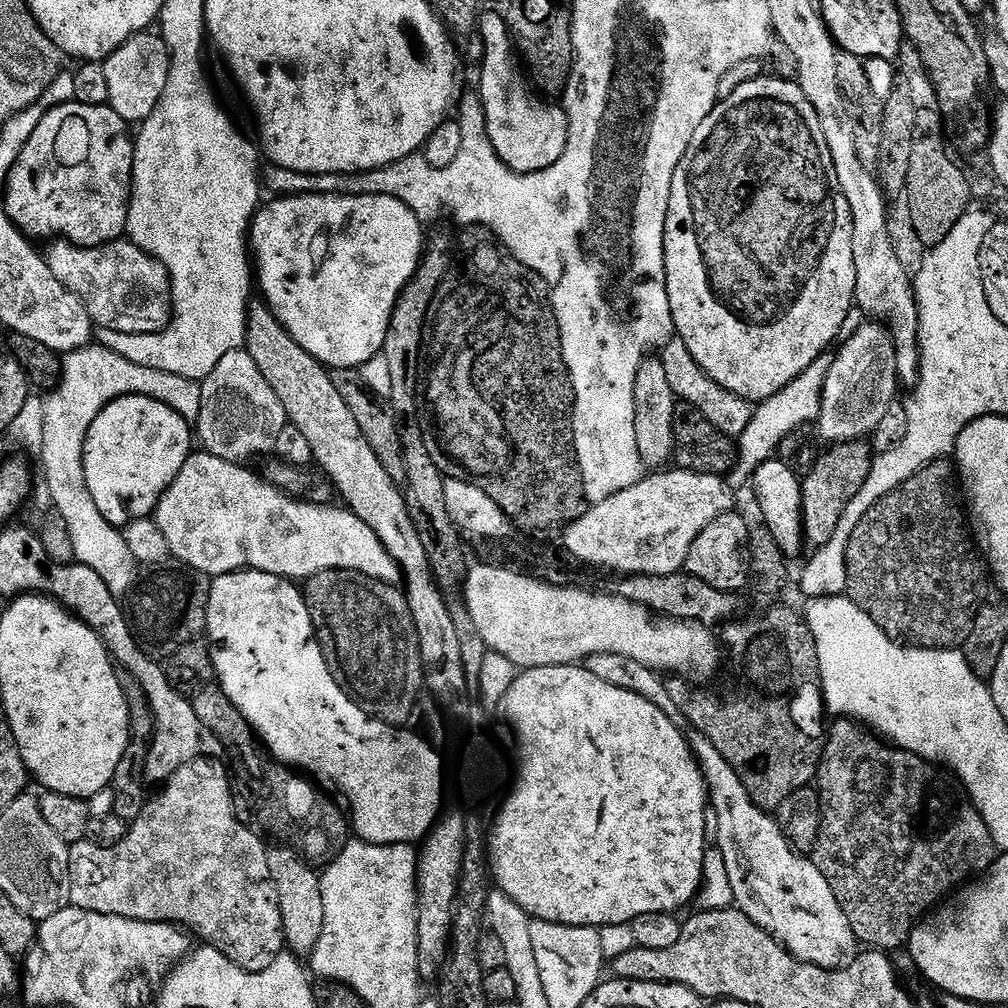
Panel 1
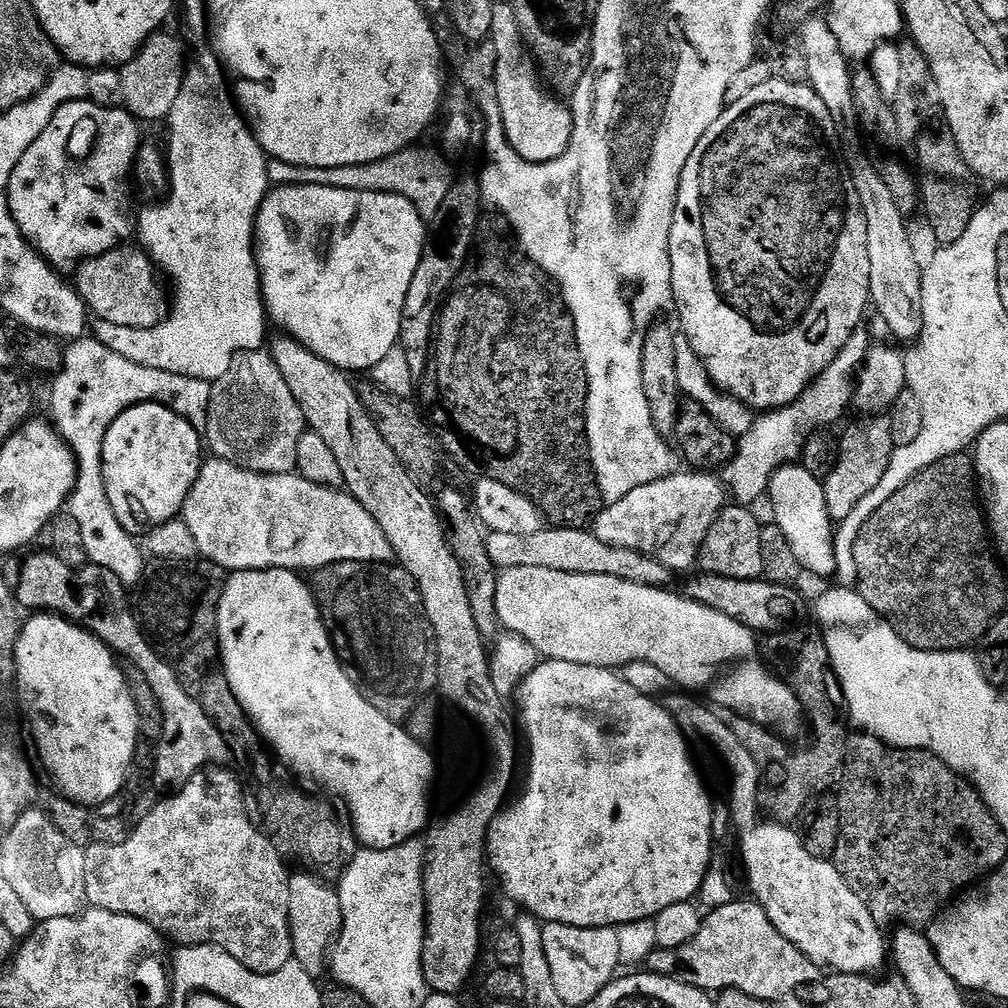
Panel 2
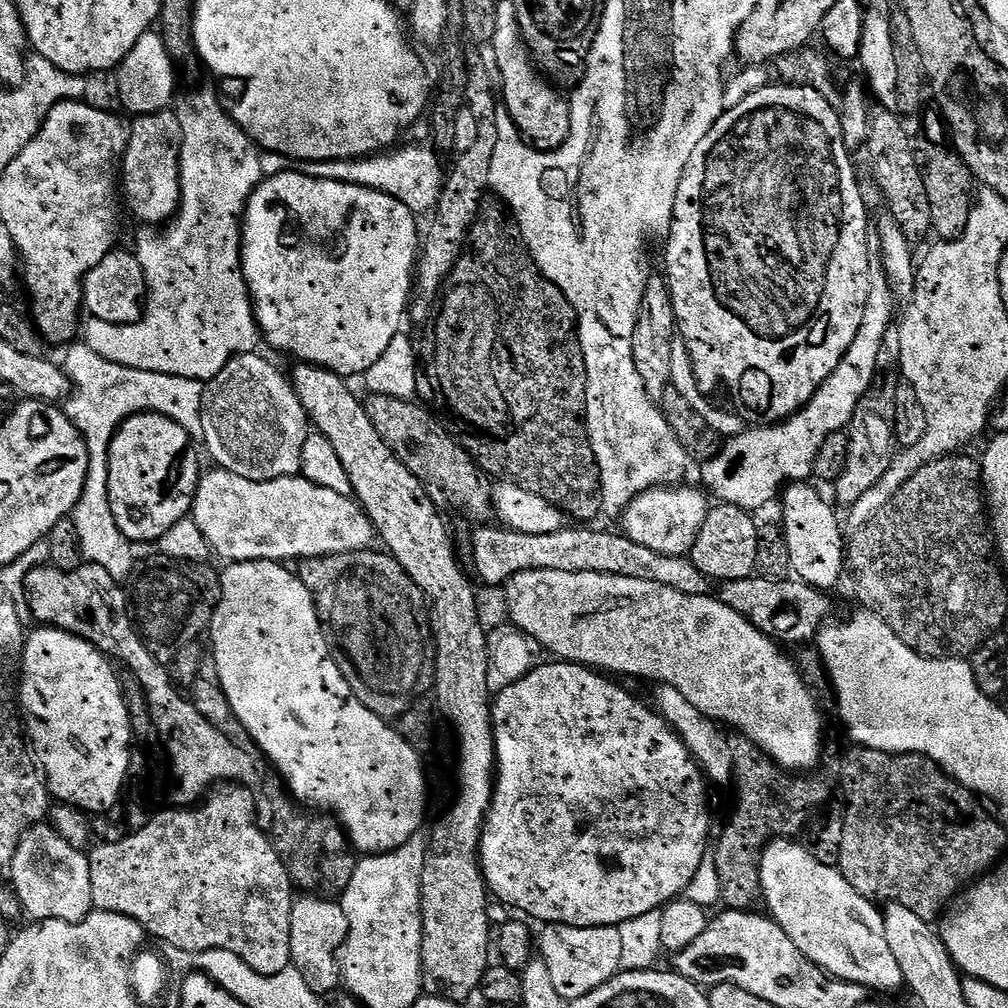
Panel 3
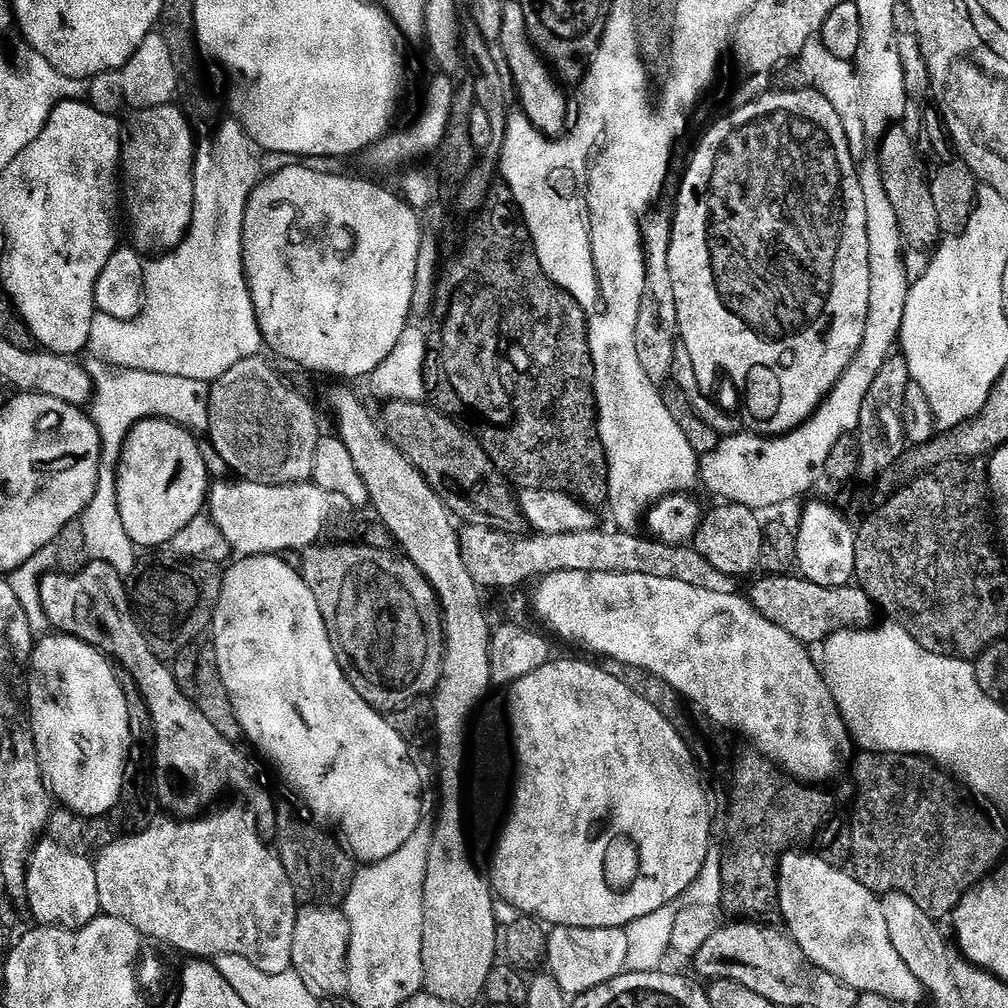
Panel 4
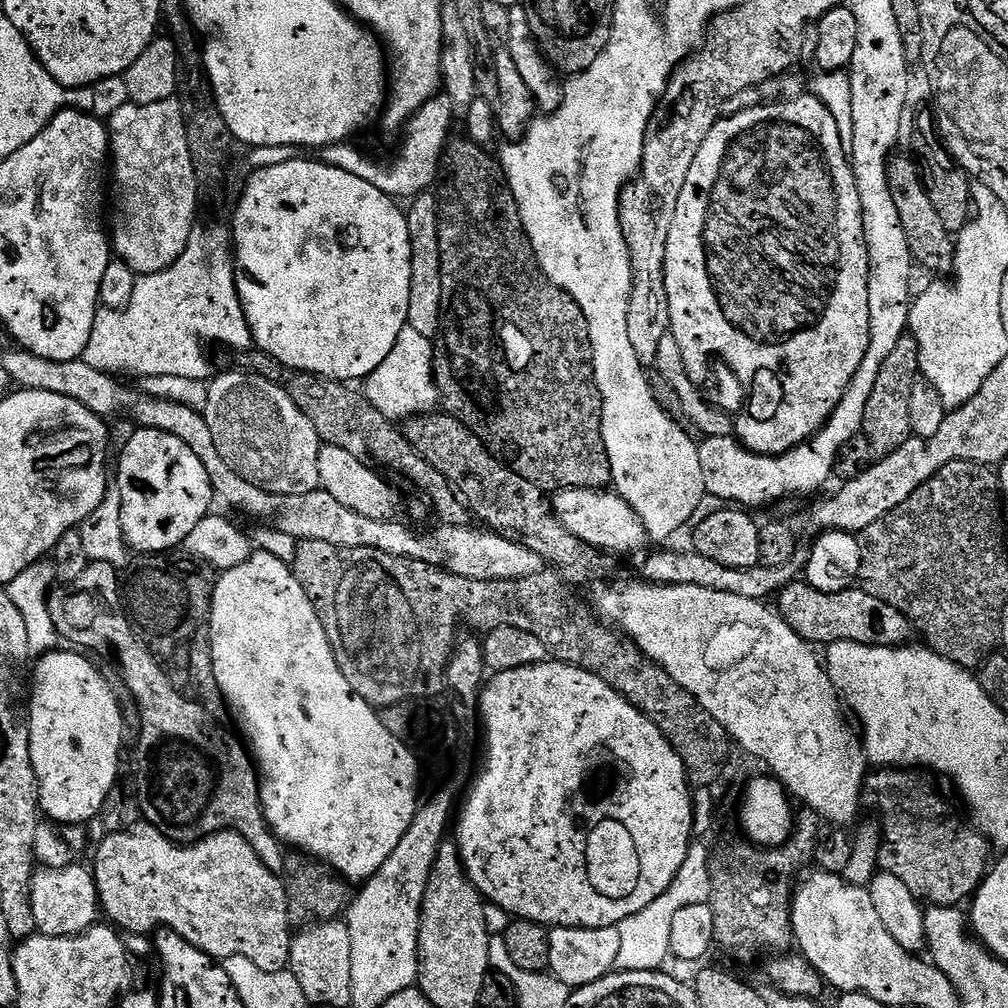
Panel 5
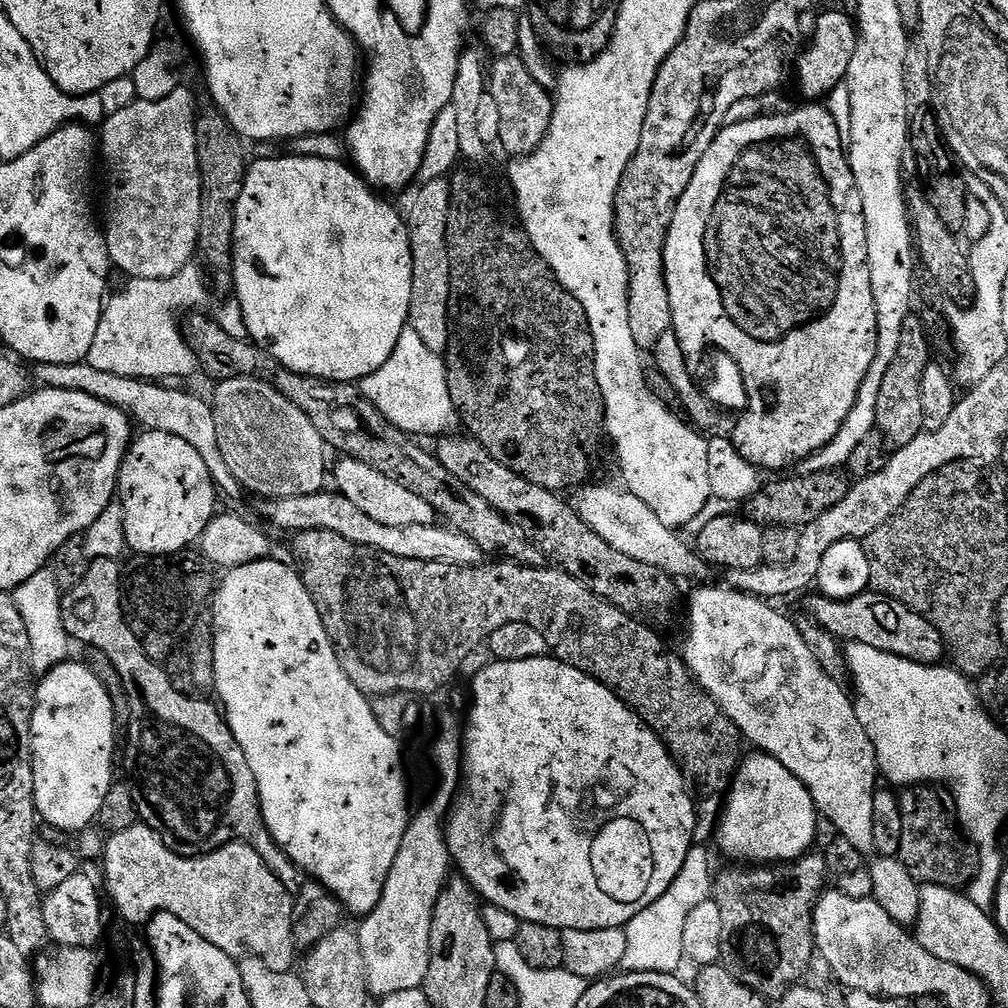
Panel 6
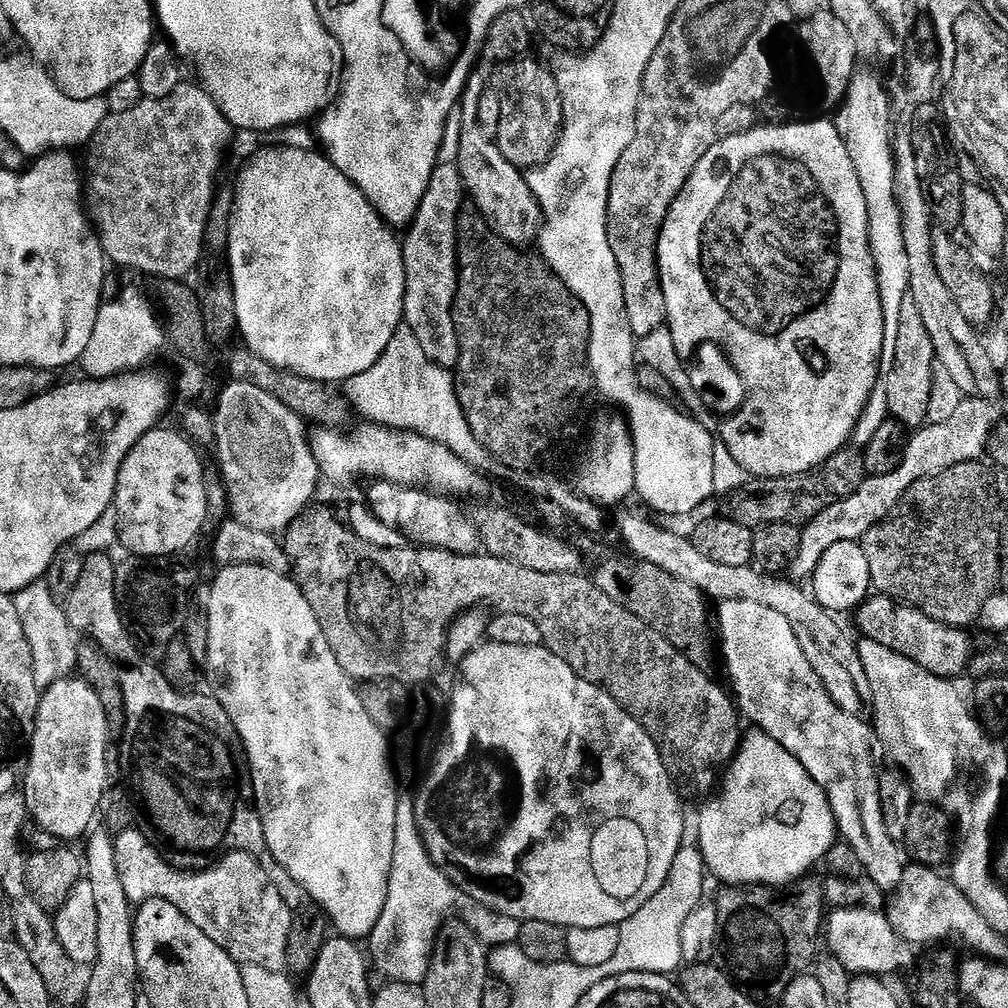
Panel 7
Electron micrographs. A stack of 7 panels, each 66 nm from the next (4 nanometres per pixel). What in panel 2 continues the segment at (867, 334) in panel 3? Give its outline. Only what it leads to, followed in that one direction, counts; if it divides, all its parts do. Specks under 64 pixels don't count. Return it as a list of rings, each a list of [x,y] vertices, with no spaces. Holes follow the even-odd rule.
[[[864,330],[853,332],[852,337],[842,346],[842,350],[830,362],[822,376],[817,376],[808,389],[793,404],[763,413],[753,419],[752,428],[745,436],[739,437],[734,458],[722,469],[722,483],[727,495],[732,496],[737,505],[752,506],[759,496],[768,491],[768,483],[778,469],[801,459],[804,444],[813,432],[832,426],[844,412],[844,407],[852,404],[854,381],[860,365],[868,356],[870,341]]]

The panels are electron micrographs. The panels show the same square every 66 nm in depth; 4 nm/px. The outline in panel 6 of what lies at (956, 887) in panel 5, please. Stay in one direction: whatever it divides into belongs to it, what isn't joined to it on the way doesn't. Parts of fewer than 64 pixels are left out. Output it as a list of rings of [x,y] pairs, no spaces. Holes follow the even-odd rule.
[[[908,786],[899,793],[902,834],[898,858],[906,866],[908,873],[921,885],[941,884],[944,888],[956,888],[968,876],[968,860],[964,857],[966,840],[950,811],[949,805],[947,808],[943,798],[936,792],[939,791],[932,786]]]

